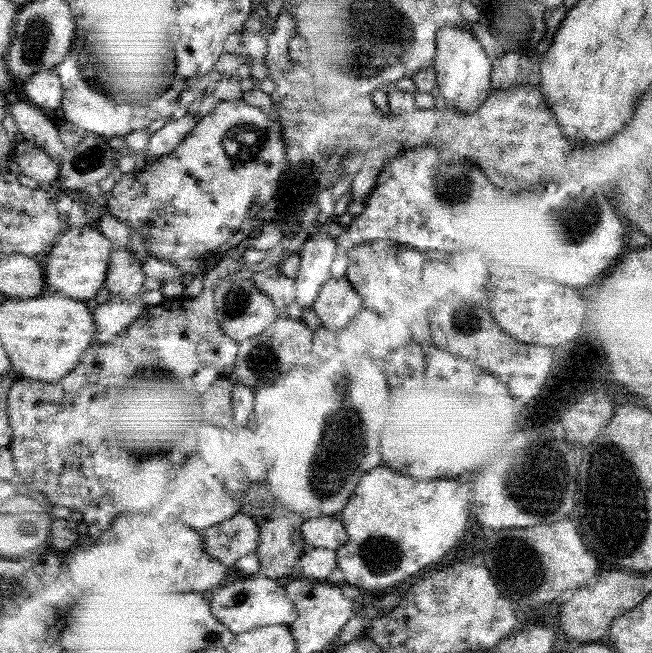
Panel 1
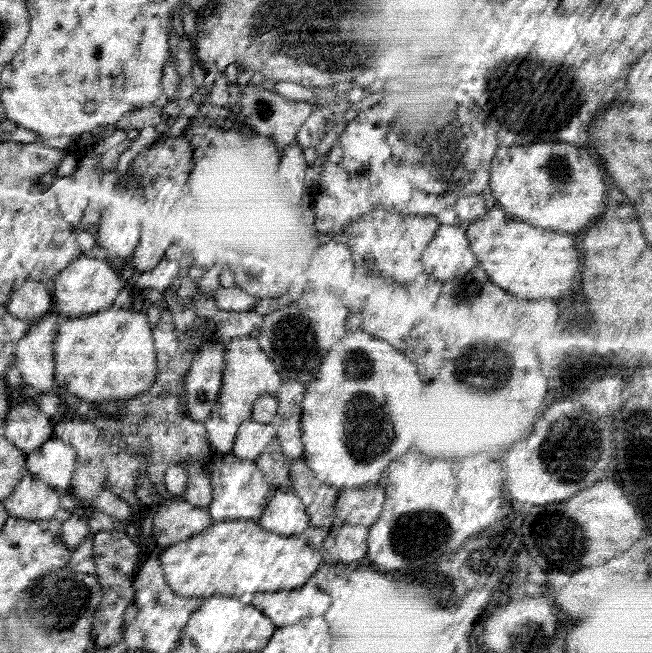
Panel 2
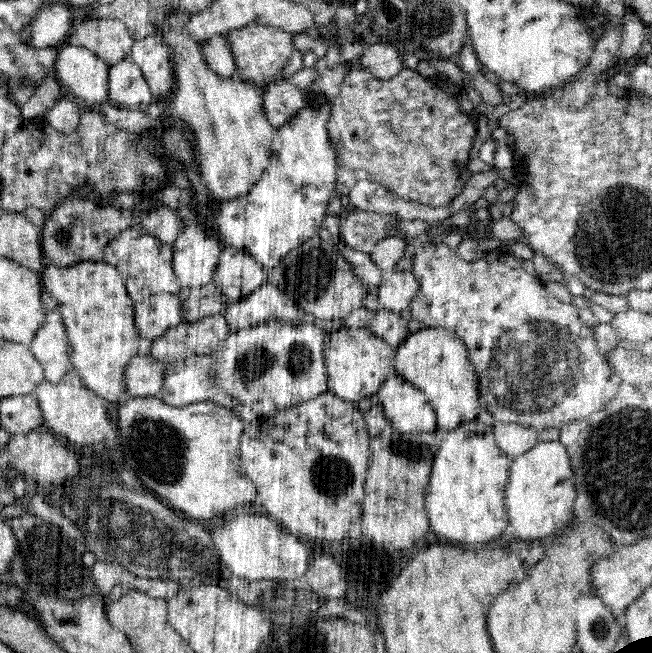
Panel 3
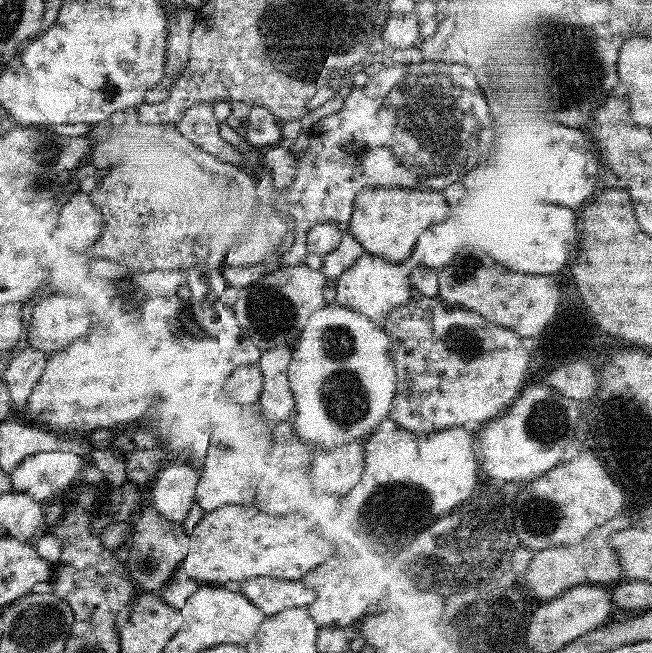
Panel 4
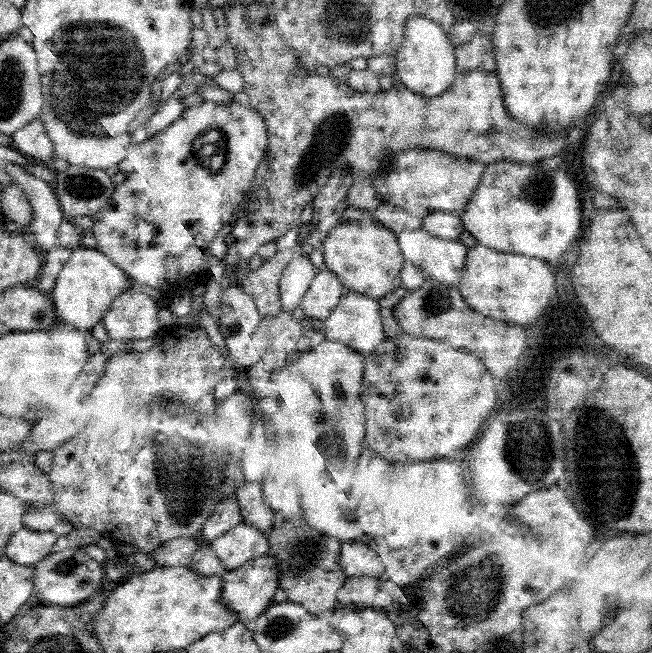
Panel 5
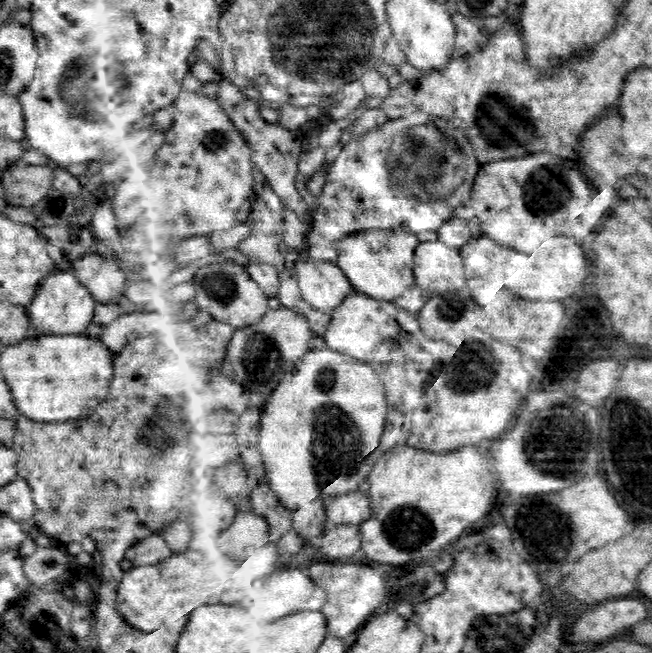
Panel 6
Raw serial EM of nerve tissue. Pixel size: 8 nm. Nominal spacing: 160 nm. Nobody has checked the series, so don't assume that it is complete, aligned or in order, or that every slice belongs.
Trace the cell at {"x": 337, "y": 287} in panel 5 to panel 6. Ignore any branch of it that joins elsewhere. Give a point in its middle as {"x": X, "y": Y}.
{"x": 323, "y": 284}

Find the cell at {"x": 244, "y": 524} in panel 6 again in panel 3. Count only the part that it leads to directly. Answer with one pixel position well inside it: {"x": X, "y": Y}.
{"x": 153, "y": 316}

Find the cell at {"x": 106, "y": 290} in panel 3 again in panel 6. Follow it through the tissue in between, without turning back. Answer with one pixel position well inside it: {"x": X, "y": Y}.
{"x": 197, "y": 588}

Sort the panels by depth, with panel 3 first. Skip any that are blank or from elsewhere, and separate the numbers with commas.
3, 4, 2, 6, 1, 5

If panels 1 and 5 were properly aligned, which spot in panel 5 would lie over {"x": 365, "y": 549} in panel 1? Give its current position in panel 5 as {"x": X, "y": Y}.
{"x": 387, "y": 543}

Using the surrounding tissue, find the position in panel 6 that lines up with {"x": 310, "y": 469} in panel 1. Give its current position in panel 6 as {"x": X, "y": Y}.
{"x": 308, "y": 478}

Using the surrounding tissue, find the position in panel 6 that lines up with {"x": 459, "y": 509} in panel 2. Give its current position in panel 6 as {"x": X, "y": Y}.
{"x": 447, "y": 497}

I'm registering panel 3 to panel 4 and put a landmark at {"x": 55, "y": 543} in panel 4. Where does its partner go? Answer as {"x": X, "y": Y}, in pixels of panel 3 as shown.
{"x": 61, "y": 125}

